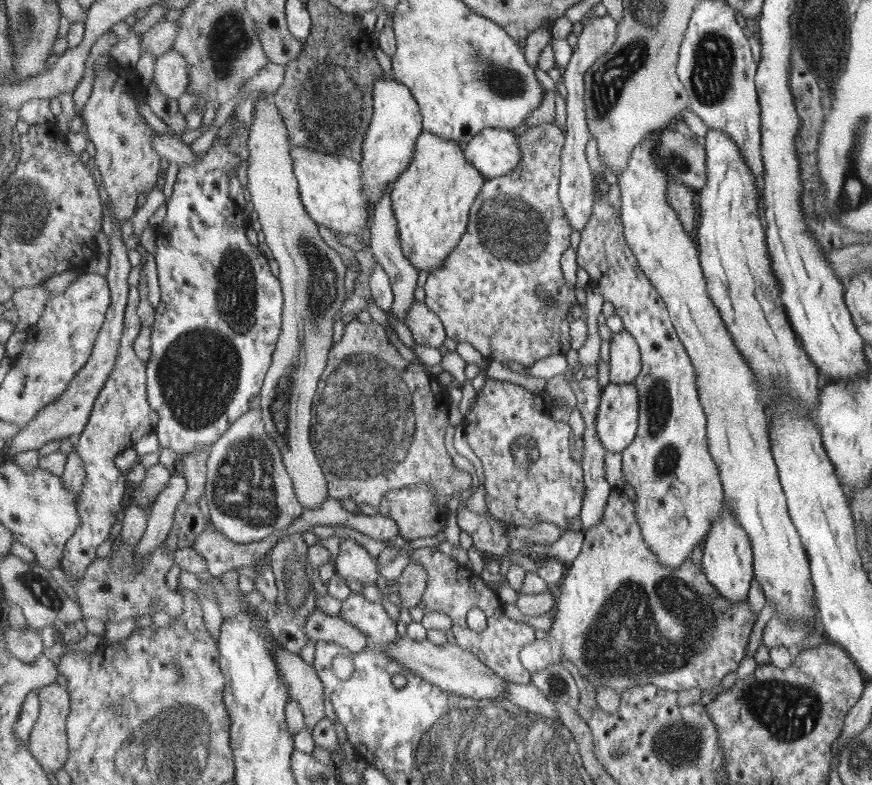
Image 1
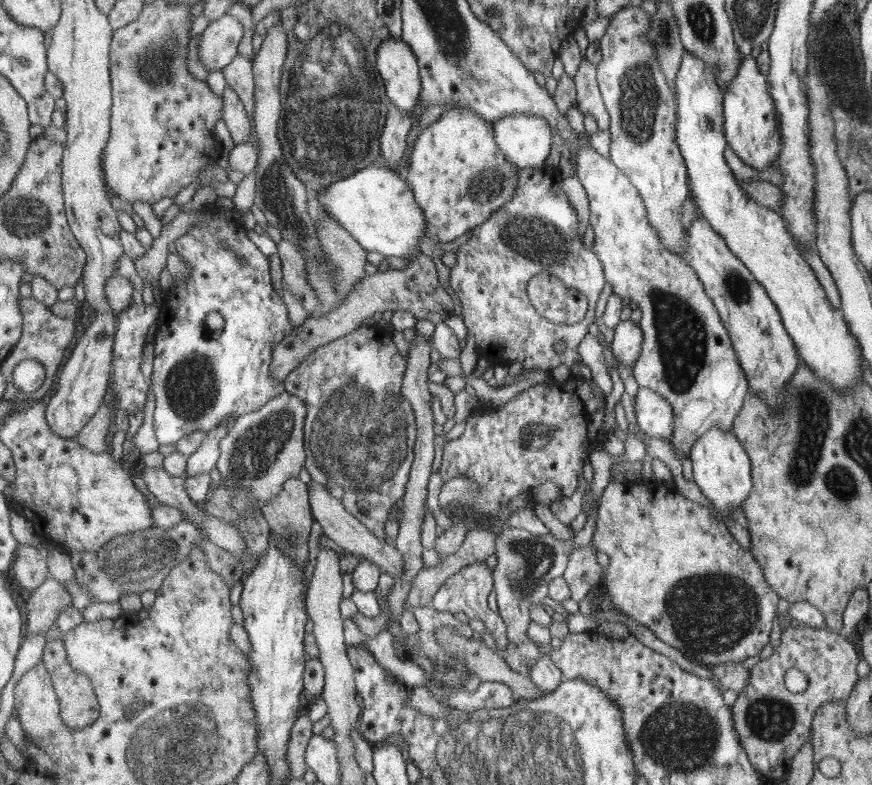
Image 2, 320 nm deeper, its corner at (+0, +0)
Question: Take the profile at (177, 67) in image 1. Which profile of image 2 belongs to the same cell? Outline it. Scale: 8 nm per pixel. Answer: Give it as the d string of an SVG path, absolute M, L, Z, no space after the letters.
M228 13L210 22L199 42L200 62L209 72L223 70L238 55L243 36L244 25Z

